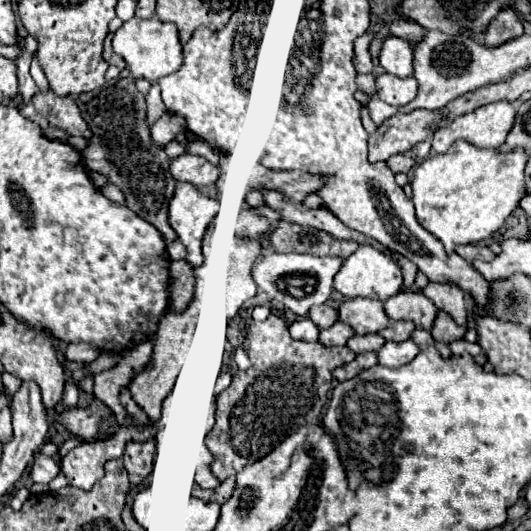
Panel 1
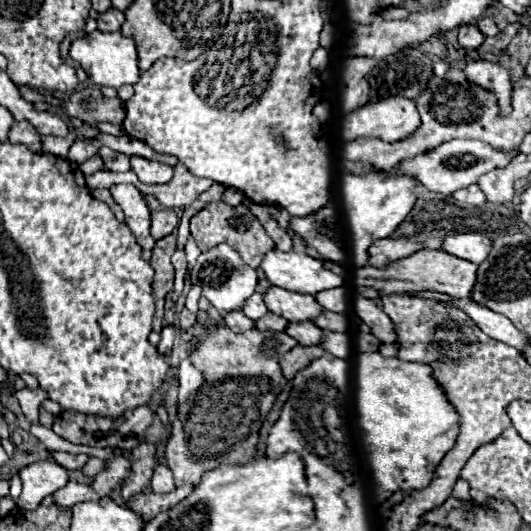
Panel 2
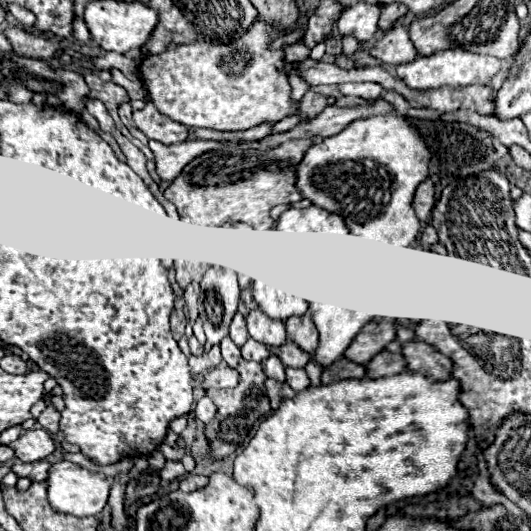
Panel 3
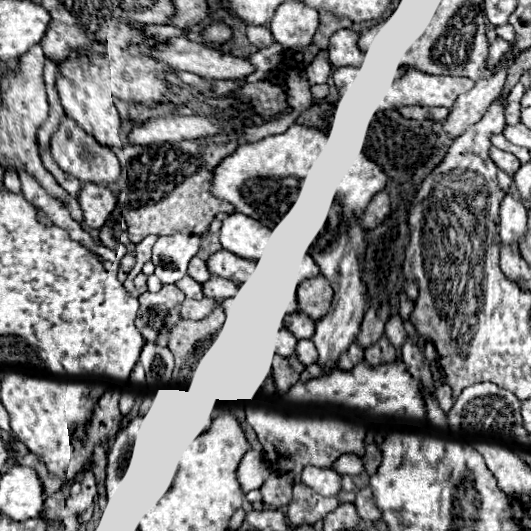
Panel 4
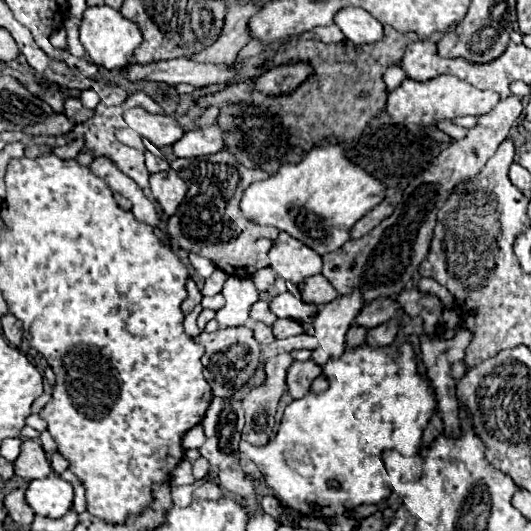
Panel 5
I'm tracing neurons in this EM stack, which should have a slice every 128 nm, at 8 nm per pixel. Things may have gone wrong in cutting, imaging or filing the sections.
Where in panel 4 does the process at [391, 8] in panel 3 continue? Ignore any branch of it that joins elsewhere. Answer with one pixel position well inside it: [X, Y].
[329, 24]

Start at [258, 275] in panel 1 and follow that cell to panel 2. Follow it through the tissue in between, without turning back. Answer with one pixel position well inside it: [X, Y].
[227, 280]

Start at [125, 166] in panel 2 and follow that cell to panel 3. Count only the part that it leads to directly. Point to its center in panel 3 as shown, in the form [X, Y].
[125, 112]

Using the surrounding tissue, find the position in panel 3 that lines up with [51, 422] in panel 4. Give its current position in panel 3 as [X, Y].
[95, 440]

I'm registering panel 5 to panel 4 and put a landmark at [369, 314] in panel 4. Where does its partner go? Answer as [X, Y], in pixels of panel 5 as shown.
[379, 294]

